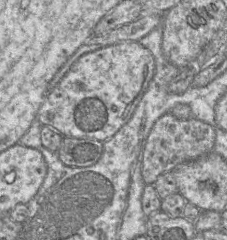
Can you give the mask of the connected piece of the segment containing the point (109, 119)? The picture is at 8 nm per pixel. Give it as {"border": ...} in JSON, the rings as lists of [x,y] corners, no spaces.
{"border":[[[124,41],[88,52],[71,66],[54,88],[48,90],[37,112],[37,120],[42,126],[52,128],[63,137],[105,142],[131,118],[154,71],[155,60],[152,53],[138,41]]]}

